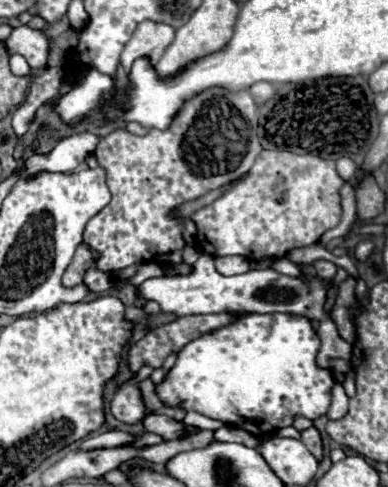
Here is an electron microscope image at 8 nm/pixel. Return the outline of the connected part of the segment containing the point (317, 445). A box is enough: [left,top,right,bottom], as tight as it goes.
[301,426,323,462]

